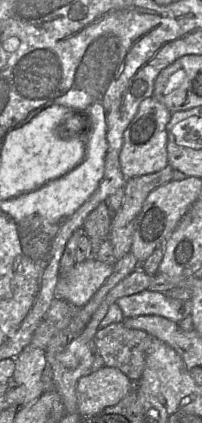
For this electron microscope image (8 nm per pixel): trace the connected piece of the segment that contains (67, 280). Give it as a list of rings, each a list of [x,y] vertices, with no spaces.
[[[99,260],[76,263],[68,272],[59,274],[55,298],[82,308],[106,282],[112,271],[113,264]]]

